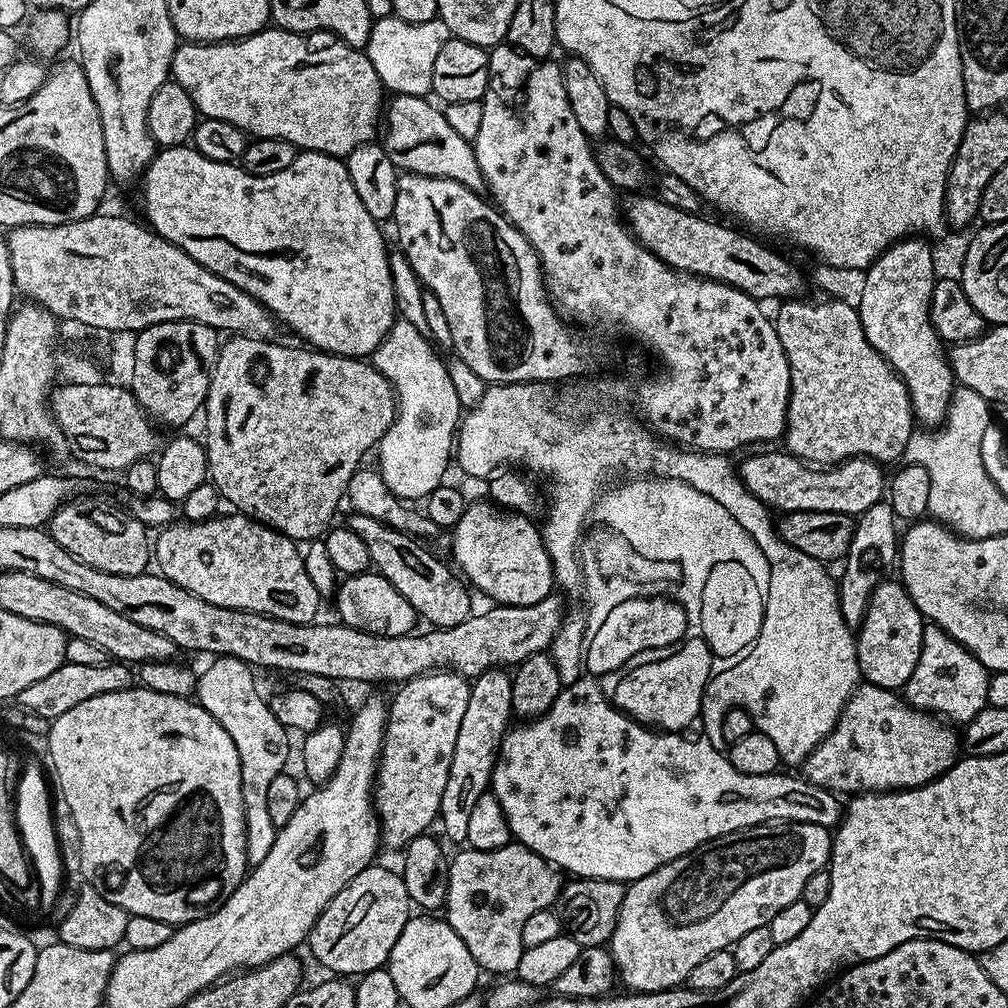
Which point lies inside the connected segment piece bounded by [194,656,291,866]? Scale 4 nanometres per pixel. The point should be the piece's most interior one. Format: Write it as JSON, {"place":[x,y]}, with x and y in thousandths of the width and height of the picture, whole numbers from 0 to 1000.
{"place":[225,686]}

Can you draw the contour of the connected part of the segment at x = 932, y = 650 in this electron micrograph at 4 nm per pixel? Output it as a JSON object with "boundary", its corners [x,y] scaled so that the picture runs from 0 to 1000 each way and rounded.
{"boundary":[[[918,618],[911,661],[907,661],[907,669],[903,669],[897,678],[895,689],[913,706],[932,708],[938,715],[955,720],[980,701],[981,670],[978,660],[970,657],[965,647],[942,633],[942,629],[936,627],[931,620]]]}

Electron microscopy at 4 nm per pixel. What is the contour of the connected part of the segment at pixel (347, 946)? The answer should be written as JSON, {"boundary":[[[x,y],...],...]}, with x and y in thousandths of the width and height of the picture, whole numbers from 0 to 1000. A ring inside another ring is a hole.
{"boundary":[[[366,859],[359,863],[343,878],[335,888],[319,903],[313,913],[310,926],[306,928],[305,939],[310,939],[310,948],[321,960],[326,960],[326,965],[336,966],[341,970],[353,970],[358,966],[380,960],[385,955],[387,942],[391,942],[391,935],[395,935],[395,927],[407,912],[411,898],[403,887],[401,870],[396,864],[388,865],[385,861]]]}

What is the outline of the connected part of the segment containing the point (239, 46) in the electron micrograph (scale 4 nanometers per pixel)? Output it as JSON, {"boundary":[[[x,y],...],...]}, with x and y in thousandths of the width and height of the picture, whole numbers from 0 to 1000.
{"boundary":[[[267,26],[262,29],[261,32],[253,32],[250,36],[243,36],[240,40],[224,40],[221,42],[183,42],[176,47],[173,58],[171,59],[171,70],[169,72],[170,78],[173,78],[177,81],[177,85],[181,85],[181,89],[185,89],[185,93],[188,93],[188,97],[192,101],[195,112],[199,116],[208,118],[208,119],[219,119],[220,121],[228,121],[232,125],[236,125],[239,129],[244,132],[247,136],[250,137],[276,137],[277,139],[283,139],[288,141],[296,149],[301,149],[304,151],[321,151],[324,155],[336,155],[338,157],[344,157],[349,150],[351,150],[355,145],[360,143],[368,143],[374,138],[375,132],[379,127],[379,112],[383,107],[383,88],[380,81],[375,77],[375,69],[371,69],[371,65],[367,62],[364,51],[348,48],[346,44],[341,43],[340,40],[333,37],[330,32],[307,32],[305,34],[301,32],[286,32],[283,28],[276,28],[273,26]]]}

